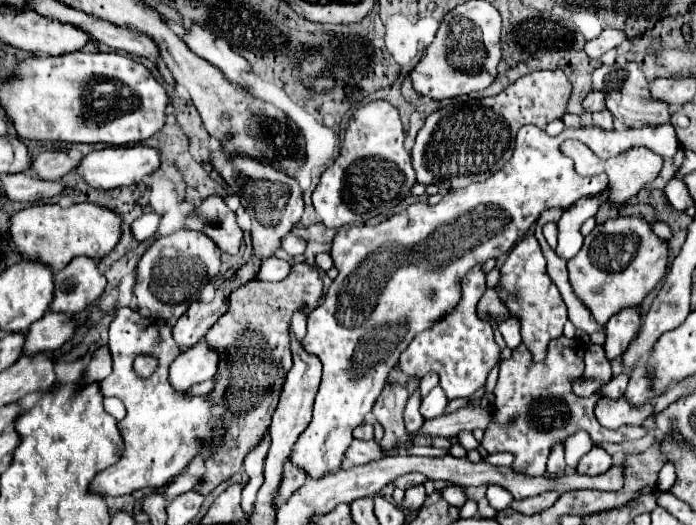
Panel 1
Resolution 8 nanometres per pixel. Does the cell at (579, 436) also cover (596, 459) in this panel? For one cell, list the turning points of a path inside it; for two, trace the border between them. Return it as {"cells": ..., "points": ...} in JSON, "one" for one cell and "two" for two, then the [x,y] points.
{"cells":"two","points":[[574,470],[575,468],[577,468],[577,464],[580,462],[580,459],[583,456],[586,456],[593,449],[594,445]]}

